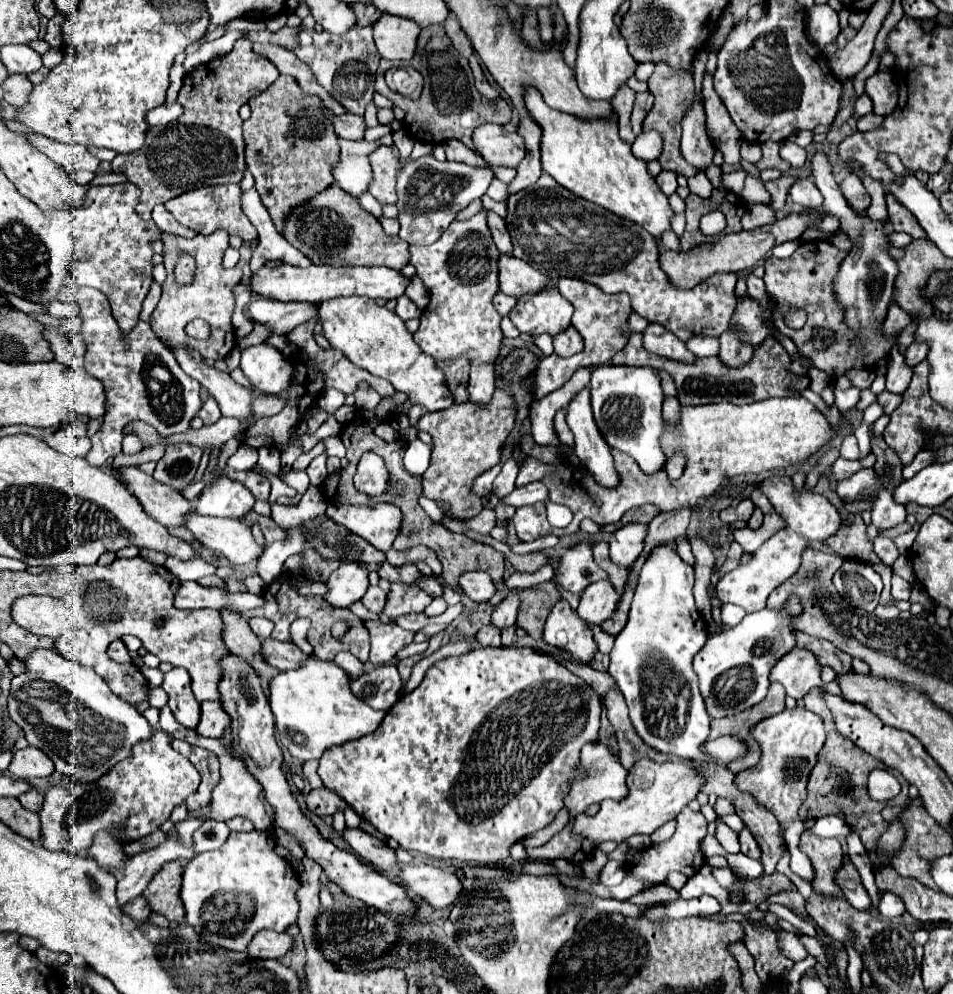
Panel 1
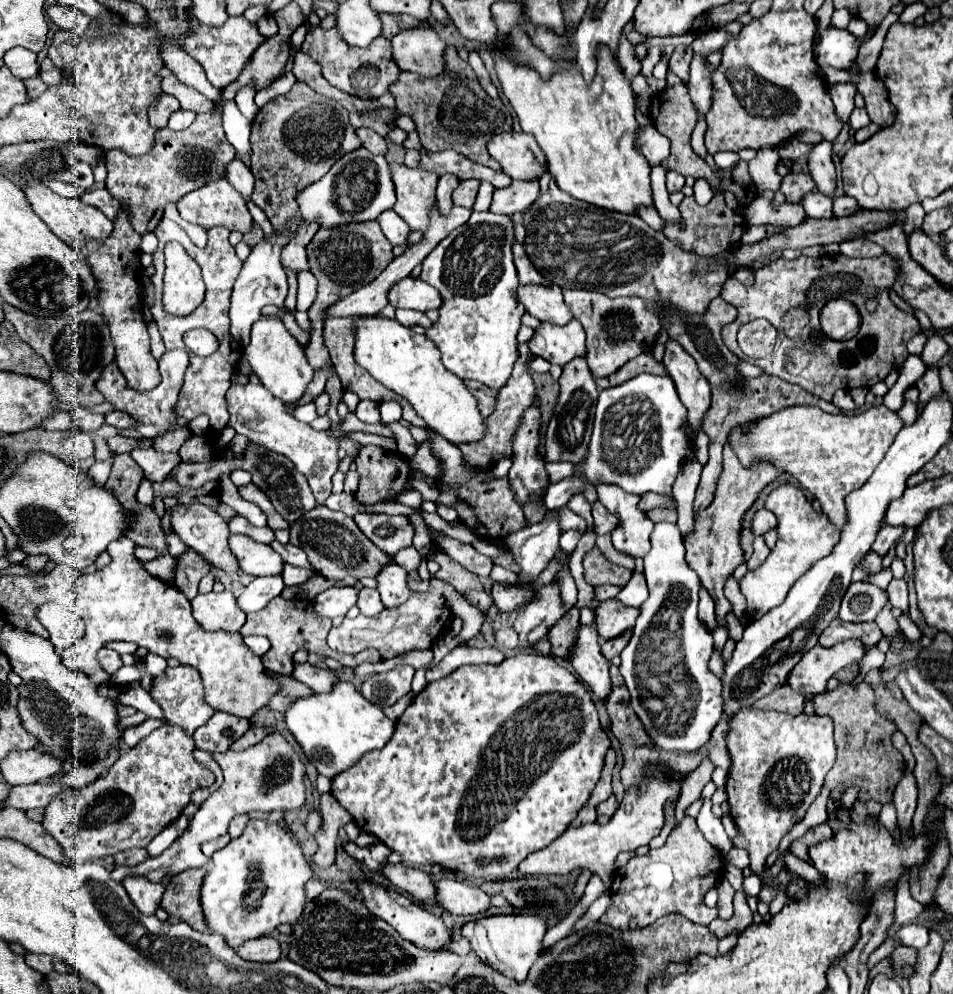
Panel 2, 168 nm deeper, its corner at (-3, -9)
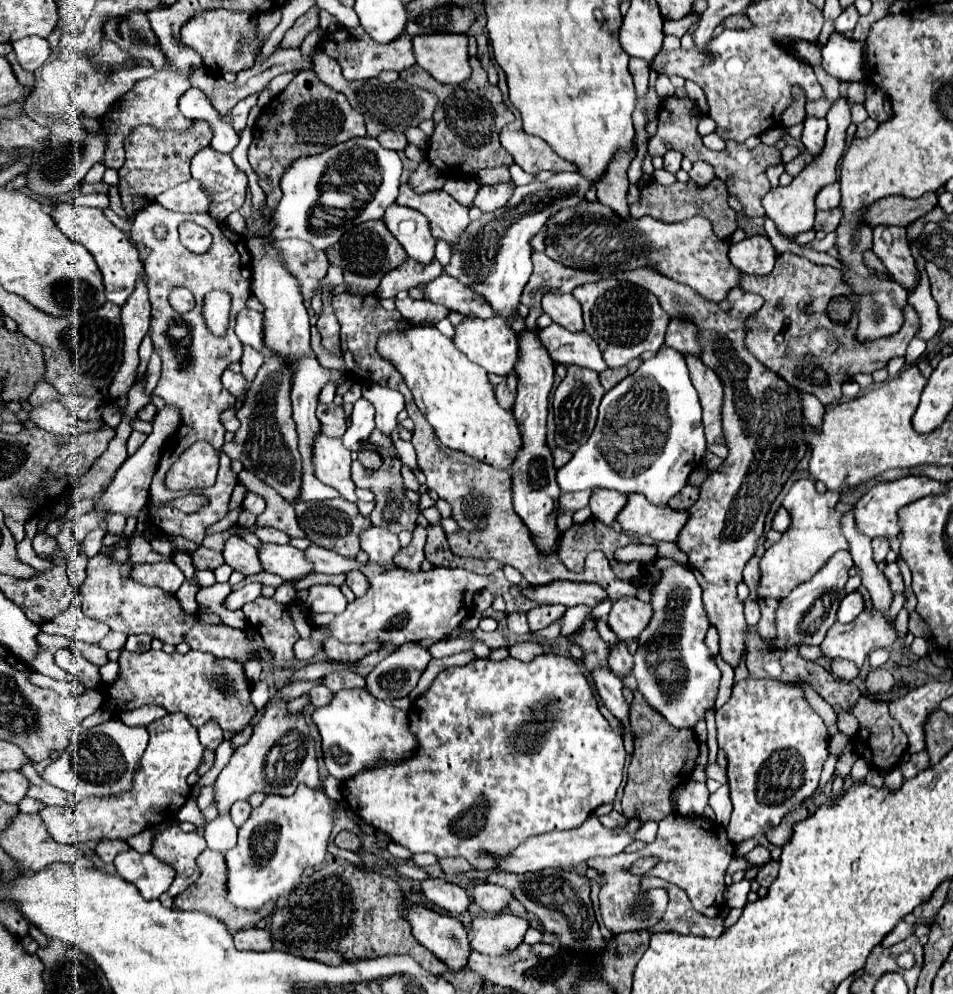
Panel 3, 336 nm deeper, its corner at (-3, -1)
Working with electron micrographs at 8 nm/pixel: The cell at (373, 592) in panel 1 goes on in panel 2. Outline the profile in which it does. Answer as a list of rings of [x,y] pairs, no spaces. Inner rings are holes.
[[[361,588],[359,590],[357,606],[359,606],[361,614],[365,614],[365,616],[375,616],[383,610],[383,602],[379,598],[379,592],[371,590],[371,588]]]

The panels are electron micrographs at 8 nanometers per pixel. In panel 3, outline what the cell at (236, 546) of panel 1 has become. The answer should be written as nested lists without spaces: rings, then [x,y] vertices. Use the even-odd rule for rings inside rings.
[[[263,542],[259,546],[259,560],[263,564],[265,572],[277,574],[283,580],[297,580],[313,572],[311,562],[305,560],[303,550],[297,550],[289,544],[267,544]]]

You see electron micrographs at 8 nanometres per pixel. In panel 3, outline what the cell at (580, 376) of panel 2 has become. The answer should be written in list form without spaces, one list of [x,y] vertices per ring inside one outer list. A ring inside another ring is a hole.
[[[569,366],[567,376],[561,380],[561,384],[555,390],[553,396],[553,410],[555,410],[555,444],[563,450],[577,450],[587,442],[587,438],[593,432],[595,420],[597,420],[597,408],[603,398],[603,386],[597,378],[595,370],[589,368],[579,368],[579,366]]]

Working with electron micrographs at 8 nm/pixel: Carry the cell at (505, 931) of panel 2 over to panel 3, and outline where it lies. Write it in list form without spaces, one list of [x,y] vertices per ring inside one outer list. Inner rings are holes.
[[[511,912],[477,916],[471,922],[471,948],[487,956],[509,956],[523,942],[529,922]]]

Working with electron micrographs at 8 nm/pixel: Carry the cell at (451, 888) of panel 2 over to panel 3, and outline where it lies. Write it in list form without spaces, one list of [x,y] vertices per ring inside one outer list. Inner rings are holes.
[[[487,882],[473,884],[471,890],[469,890],[469,896],[471,896],[473,902],[475,902],[483,912],[487,912],[489,916],[503,912],[505,906],[507,906],[509,900],[511,900],[511,892],[507,892],[507,888],[495,886],[495,884],[487,884]]]

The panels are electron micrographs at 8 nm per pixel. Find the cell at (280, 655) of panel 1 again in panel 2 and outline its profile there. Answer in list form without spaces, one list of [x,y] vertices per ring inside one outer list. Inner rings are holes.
[[[295,664],[293,678],[309,686],[313,692],[331,692],[331,688],[337,682],[337,676],[333,670],[323,666],[311,666],[311,664]]]

